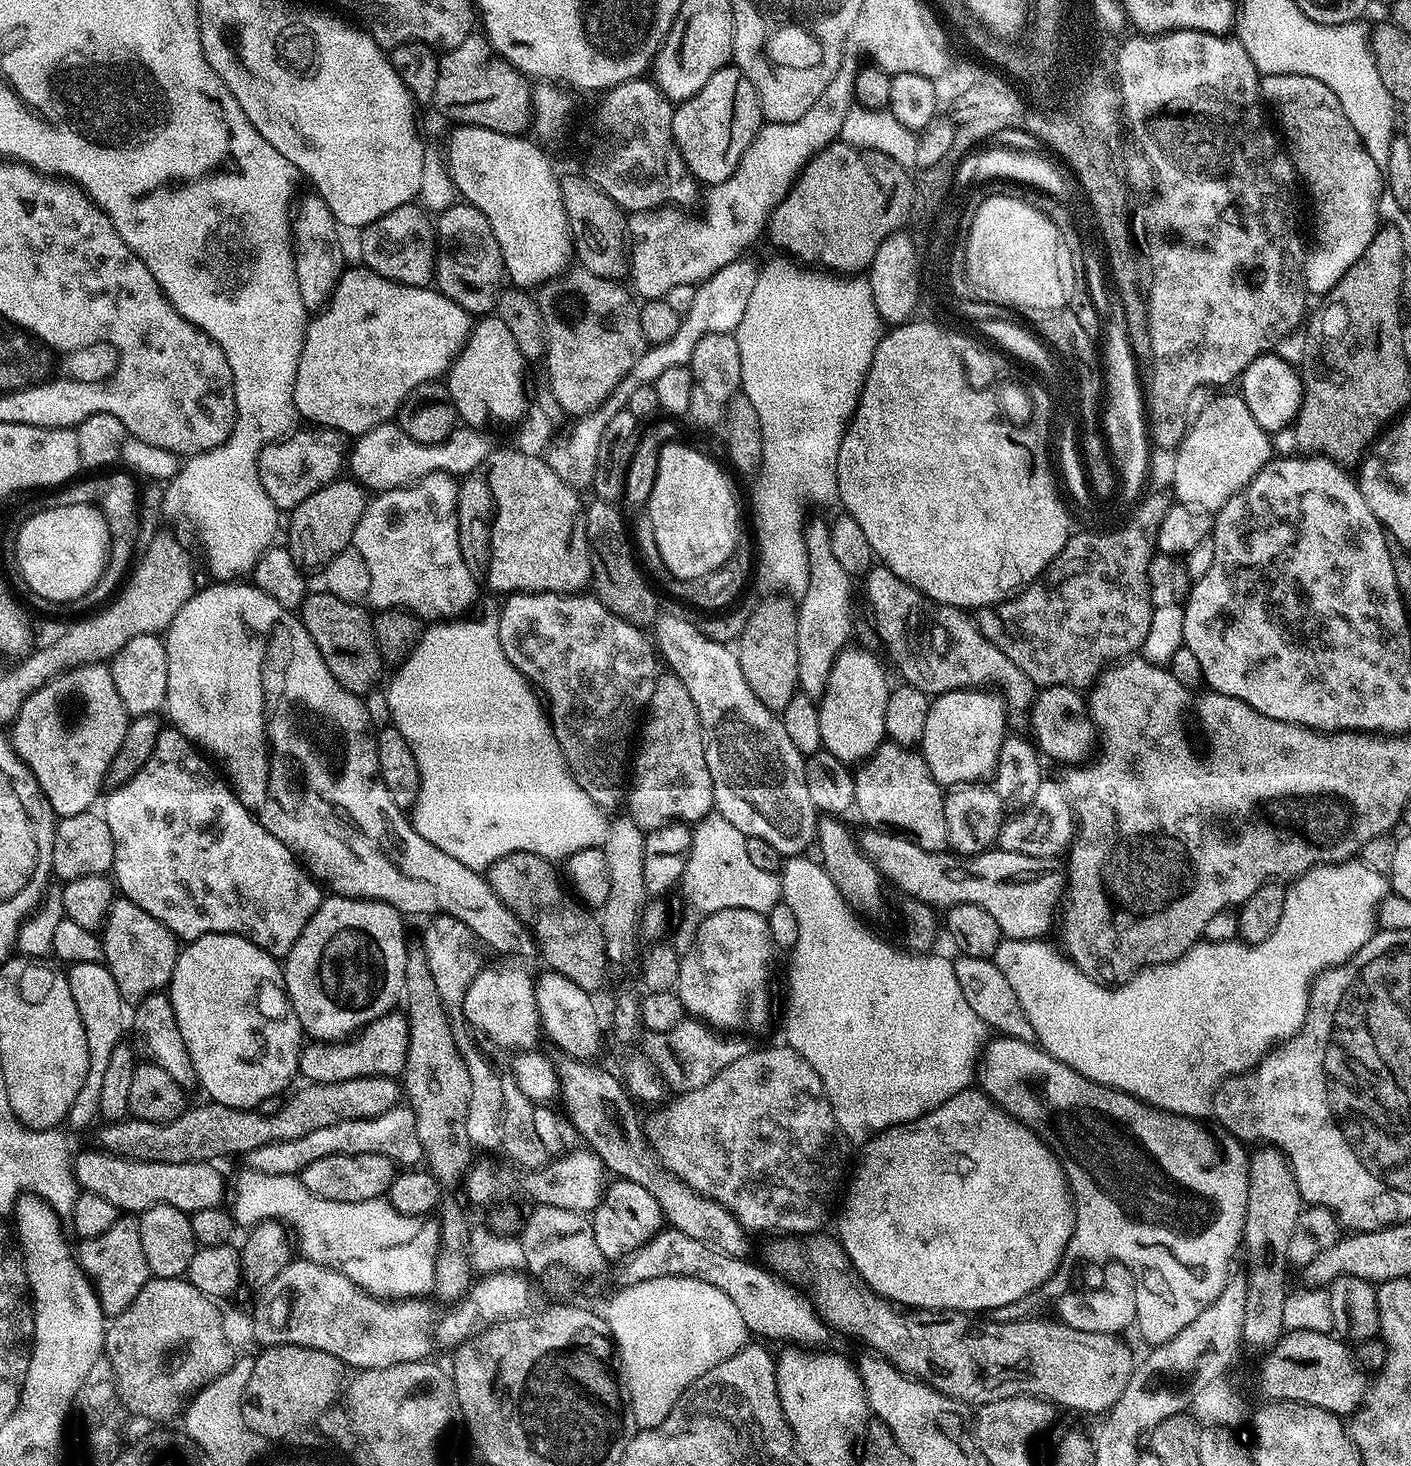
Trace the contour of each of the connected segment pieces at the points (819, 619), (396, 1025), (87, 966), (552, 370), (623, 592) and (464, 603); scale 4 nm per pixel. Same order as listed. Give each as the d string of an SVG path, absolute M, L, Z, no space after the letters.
M807 521L804 530L808 581L806 594L798 598L796 621L798 622L798 688L807 696L819 698L830 682L830 670L838 654L849 647L852 636L852 584L853 577L842 570L834 549L830 546L829 521Z
M403 1011L382 1014L374 1022L361 1028L359 1033L343 1042L312 1042L300 1053L299 1075L314 1084L346 1082L363 1076L399 1077L407 1061L408 1018Z
M82 962L71 965L67 969L70 994L74 994L74 1002L78 1006L78 1014L82 1018L82 1026L86 1030L86 1046L88 1047L88 1073L86 1082L82 1082L82 1090L78 1090L78 1098L74 1098L74 1106L70 1106L67 1123L76 1128L84 1128L92 1119L97 1119L100 1111L98 1097L102 1095L102 1077L109 1065L110 1054L114 1046L122 1040L126 1028L125 1001L120 999L120 991L110 974L110 970L103 964Z
M583 270L572 271L549 280L535 299L545 320L547 387L564 414L579 418L597 408L632 372L646 345L640 326L640 304L633 293L615 280Z
M599 498L593 499L593 504L589 503L584 509L584 521L586 522L586 538L588 539L588 552L592 555L592 578L590 581L591 591L594 593L596 599L600 600L605 604L607 608L611 610L618 618L622 618L626 622L630 622L636 628L641 630L648 630L655 625L658 619L658 611L656 612L656 596L654 593L648 589L648 584L644 581L644 576L640 573L640 568L636 565L636 560L632 557L632 544L628 541L628 528L624 525L624 516L622 513L616 509L617 505L615 503L609 502L607 500L601 500Z
M431 472L405 488L381 492L369 499L368 509L356 524L351 547L362 554L362 562L370 570L366 600L373 604L373 609L403 608L424 622L452 622L467 613L464 611L476 600L477 577L468 569L460 549L460 523L456 513L459 501L460 484L448 472Z

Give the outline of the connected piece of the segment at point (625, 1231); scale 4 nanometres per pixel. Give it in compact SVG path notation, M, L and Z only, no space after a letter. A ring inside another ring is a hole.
M613 1179L604 1189L604 1196L600 1199L600 1205L590 1213L590 1219L594 1230L595 1241L602 1250L602 1254L608 1262L631 1257L634 1252L650 1242L666 1221L658 1202L654 1202L654 1194L645 1190L638 1182Z

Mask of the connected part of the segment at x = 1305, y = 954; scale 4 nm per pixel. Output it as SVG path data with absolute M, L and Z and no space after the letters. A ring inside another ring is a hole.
M1318 864L1287 885L1287 889L1296 892L1296 900L1300 900L1300 904L1304 904L1304 908L1296 908L1296 904L1292 904L1292 908L1282 906L1282 918L1278 918L1278 926L1274 926L1274 934L1270 934L1270 938L1266 938L1266 942L1246 944L1236 938L1216 943L1197 942L1188 951L1182 953L1177 960L1172 960L1169 964L1153 964L1139 969L1131 980L1125 980L1123 984L1105 986L1098 980L1092 980L1082 969L1077 968L1059 947L1057 947L1058 949L1051 948L1050 945L1044 944L1048 942L1043 939L1001 939L994 959L998 970L1002 970L1002 974L1006 974L1014 994L1018 994L1018 1002L1022 1002L1022 1010L1026 1010L1026 1018L1030 1018L1030 1026L1034 1026L1036 1044L1054 1058L1058 1058L1058 1062L1078 1070L1078 1074L1082 1074L1102 1086L1117 1088L1126 1094L1145 1100L1155 1108L1162 1108L1179 1116L1204 1118L1207 1117L1206 1114L1211 1108L1213 1111L1216 1091L1223 1080L1230 1076L1239 1076L1240 1073L1255 1068L1268 1055L1273 1045L1292 1036L1304 1024L1304 1018L1308 1013L1308 990L1317 974L1331 965L1341 964L1343 960L1350 959L1373 934L1374 927L1377 925L1376 910L1390 892L1389 877L1383 872L1376 876L1376 888L1372 888L1372 884L1368 884L1368 876L1364 876L1364 880L1360 880L1360 884L1352 884L1352 880L1340 880L1340 876L1344 876L1344 868L1332 864L1332 872L1336 872L1336 880L1332 880L1332 884L1328 884L1328 880L1324 880L1324 884L1320 884L1320 876L1324 876L1324 872L1328 872L1328 864ZM1324 888L1336 888L1336 892L1332 892L1332 896L1324 896ZM1316 892L1320 892L1320 908L1308 908L1308 904L1316 904ZM1324 900L1336 900L1336 904L1332 904L1332 908L1328 908L1328 904L1324 904Z

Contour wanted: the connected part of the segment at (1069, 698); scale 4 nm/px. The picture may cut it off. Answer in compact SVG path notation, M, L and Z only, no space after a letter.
M1050 686L1037 691L1030 709L1030 717L1032 716L1032 730L1036 734L1035 743L1047 759L1049 756L1060 764L1072 764L1068 766L1080 766L1089 759L1087 756L1091 754L1092 747L1095 744L1097 747L1098 733L1091 715L1084 713L1085 708L1085 697L1075 688Z

